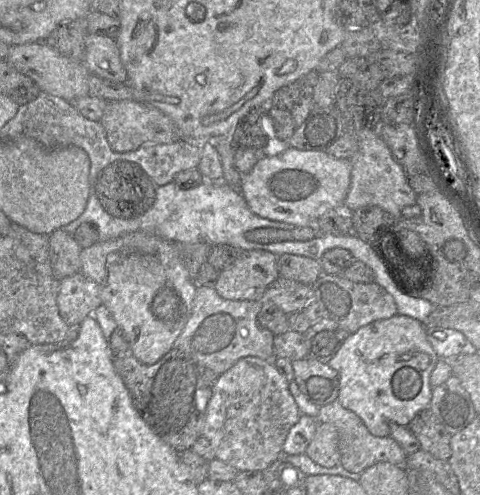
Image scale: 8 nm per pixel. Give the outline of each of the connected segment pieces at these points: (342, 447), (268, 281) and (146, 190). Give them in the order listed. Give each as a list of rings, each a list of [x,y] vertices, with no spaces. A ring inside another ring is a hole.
[[[338,400],[320,408],[315,417],[318,423],[330,423],[339,435],[340,465],[347,471],[361,474],[378,462],[389,462],[403,466],[408,456],[401,446],[390,436],[377,437],[370,433],[363,421],[352,411],[343,407]]]
[[[262,249],[246,250],[220,272],[214,289],[227,300],[261,301],[267,288],[279,277],[275,254]]]
[[[114,161],[97,175],[95,191],[102,207],[112,216],[134,218],[145,213],[155,202],[158,185],[136,163]]]

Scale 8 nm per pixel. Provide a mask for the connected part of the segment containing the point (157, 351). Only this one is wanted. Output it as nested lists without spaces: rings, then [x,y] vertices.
[[[147,231],[131,232],[82,249],[80,263],[80,272],[98,285],[102,304],[123,330],[134,356],[141,363],[154,364],[173,348],[191,314],[197,289],[180,257],[178,243]]]

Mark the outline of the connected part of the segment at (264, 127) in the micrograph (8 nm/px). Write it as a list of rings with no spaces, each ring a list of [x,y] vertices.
[[[263,104],[252,108],[235,126],[232,136],[232,146],[238,148],[264,148],[273,138],[276,138],[275,128],[268,114],[272,104]]]

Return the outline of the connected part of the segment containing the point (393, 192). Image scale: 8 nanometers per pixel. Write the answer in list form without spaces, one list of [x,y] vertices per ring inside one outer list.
[[[354,130],[359,149],[352,163],[351,182],[344,200],[343,209],[353,212],[365,206],[377,206],[393,218],[413,218],[420,215],[417,194],[408,182],[403,167],[395,160],[389,147],[377,130]]]

